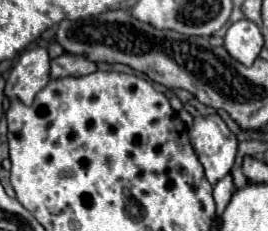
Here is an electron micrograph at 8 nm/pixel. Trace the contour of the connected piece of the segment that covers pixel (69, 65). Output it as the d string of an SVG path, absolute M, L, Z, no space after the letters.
M65 53L51 61L51 77L67 77L67 75L89 75L97 71L97 65L81 55Z

